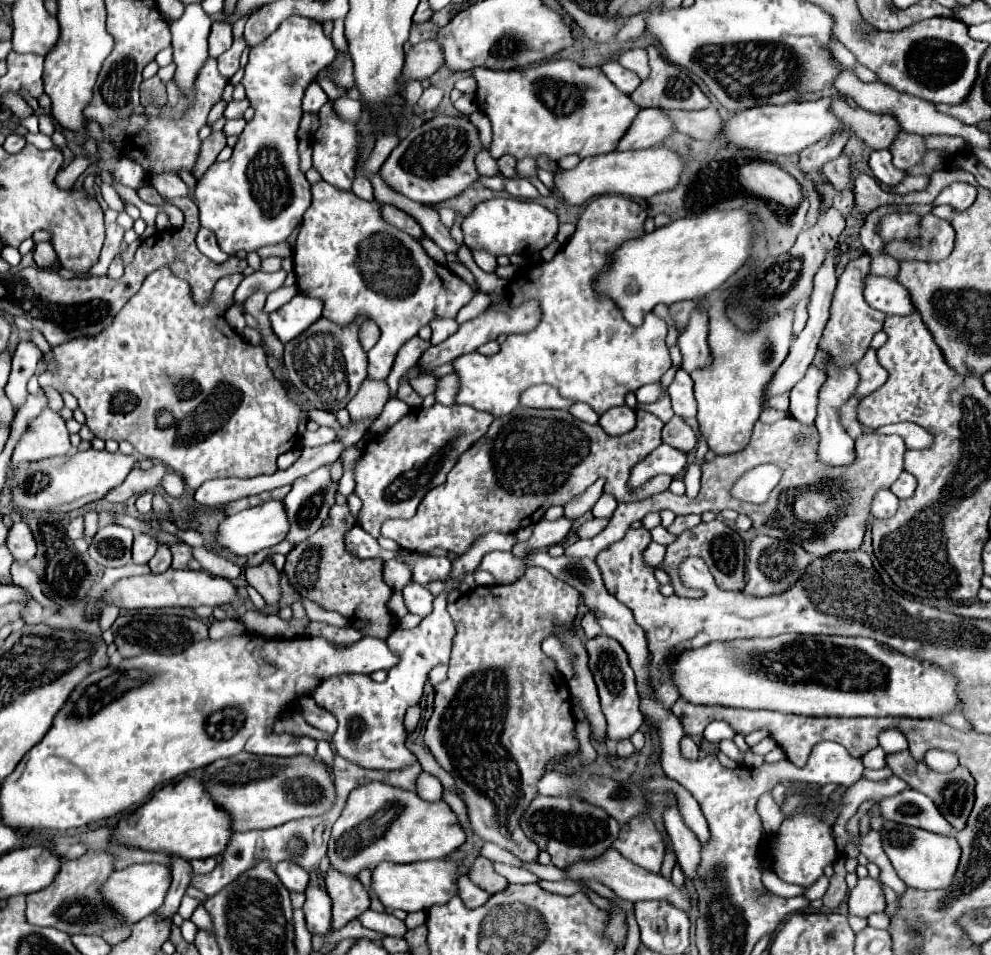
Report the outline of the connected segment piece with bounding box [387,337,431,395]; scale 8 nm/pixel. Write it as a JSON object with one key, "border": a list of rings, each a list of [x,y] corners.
{"border":[[[413,337],[409,343],[405,343],[393,363],[393,371],[389,373],[387,377],[387,383],[389,383],[389,389],[391,389],[391,395],[397,393],[397,387],[399,387],[399,379],[419,361],[419,355],[429,347],[431,343],[429,341],[423,341],[421,337]]]}

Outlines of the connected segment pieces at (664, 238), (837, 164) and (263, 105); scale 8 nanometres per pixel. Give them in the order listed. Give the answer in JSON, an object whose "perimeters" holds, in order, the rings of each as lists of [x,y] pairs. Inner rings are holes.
{"perimeters":[[[[745,209],[677,219],[653,233],[645,233],[645,237],[639,237],[637,241],[627,241],[621,251],[613,253],[613,265],[597,279],[597,289],[621,305],[623,317],[631,325],[639,325],[643,315],[657,303],[671,305],[717,291],[747,263],[751,249],[753,223]]],[[[839,155],[837,159],[829,161],[829,165],[825,165],[825,177],[833,185],[835,191],[853,189],[853,177],[851,177],[851,169],[849,169],[849,157]]],[[[293,15],[285,19],[279,29],[269,35],[263,43],[249,51],[249,61],[245,65],[245,75],[241,85],[247,91],[247,99],[255,109],[255,117],[245,125],[243,133],[233,147],[231,159],[223,163],[213,163],[207,173],[195,185],[195,203],[199,207],[201,227],[207,227],[215,233],[221,251],[227,255],[235,255],[237,251],[257,251],[265,245],[283,243],[295,227],[299,227],[303,213],[311,205],[311,185],[299,169],[299,153],[297,153],[297,129],[301,119],[301,99],[307,85],[317,77],[321,69],[331,65],[337,57],[337,49],[333,41],[323,33],[321,23]]]]}

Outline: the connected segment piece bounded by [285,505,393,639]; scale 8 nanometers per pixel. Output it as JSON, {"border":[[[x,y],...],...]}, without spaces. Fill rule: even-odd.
{"border":[[[333,505],[329,517],[329,527],[319,529],[307,541],[301,541],[293,547],[293,551],[287,555],[285,575],[301,597],[319,603],[327,611],[337,611],[347,619],[365,619],[371,625],[367,629],[361,629],[363,635],[387,639],[393,631],[393,617],[387,611],[391,589],[383,581],[383,561],[359,559],[345,549],[345,531],[355,525],[355,517],[351,515],[347,505]]]}

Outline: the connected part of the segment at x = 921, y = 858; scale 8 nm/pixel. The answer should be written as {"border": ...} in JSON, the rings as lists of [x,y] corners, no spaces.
{"border":[[[885,821],[879,833],[881,833],[883,851],[887,853],[897,875],[905,881],[907,887],[927,891],[927,889],[943,889],[945,885],[951,885],[961,857],[961,849],[955,837],[941,837],[937,833],[929,833],[925,829],[901,825],[895,821]]]}

